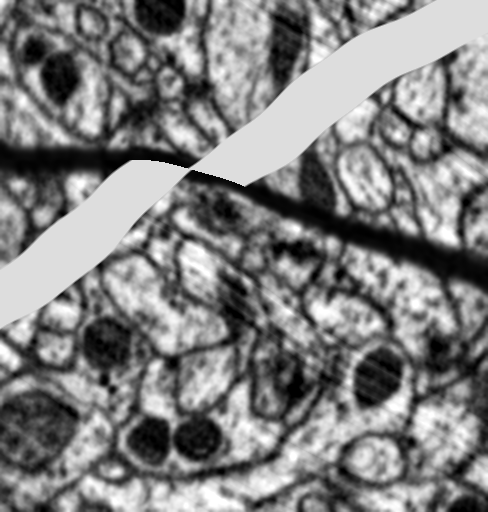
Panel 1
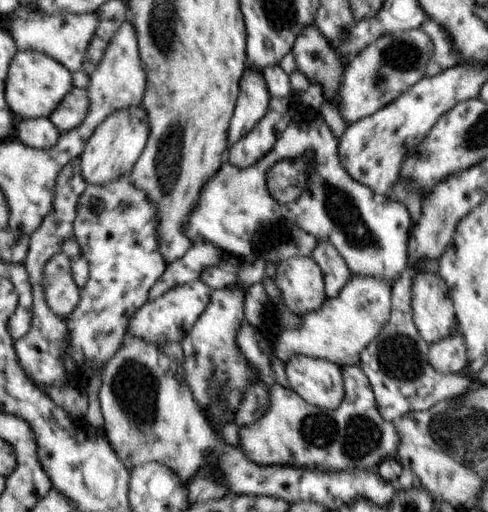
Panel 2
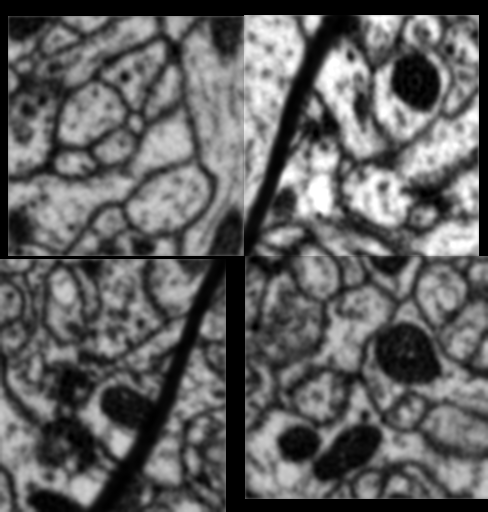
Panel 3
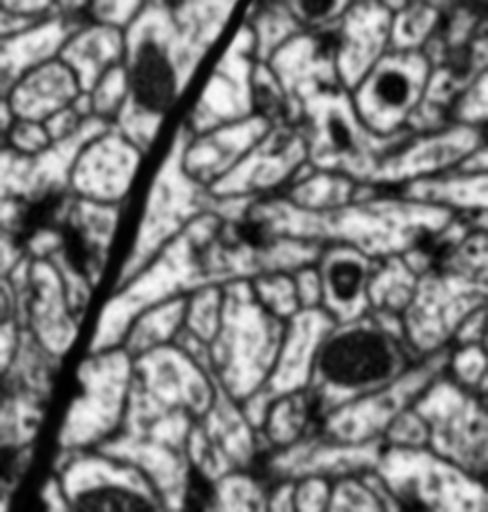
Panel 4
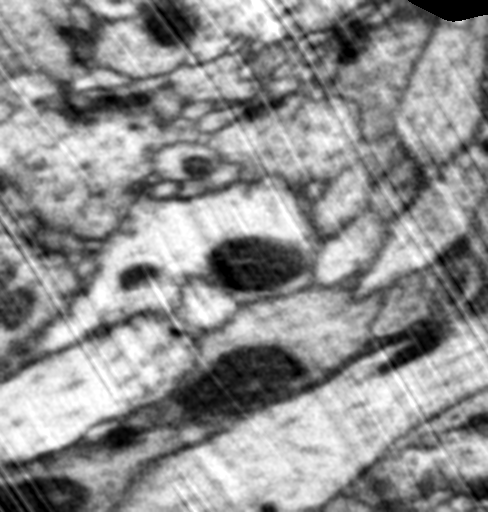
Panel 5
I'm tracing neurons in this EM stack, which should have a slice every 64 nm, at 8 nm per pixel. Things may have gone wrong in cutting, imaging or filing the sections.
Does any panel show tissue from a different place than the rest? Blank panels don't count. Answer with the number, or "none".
5

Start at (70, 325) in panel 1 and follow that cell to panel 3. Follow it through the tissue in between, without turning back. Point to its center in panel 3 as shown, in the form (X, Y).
(440, 292)

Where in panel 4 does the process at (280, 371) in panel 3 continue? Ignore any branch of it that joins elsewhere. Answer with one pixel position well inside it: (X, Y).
(310, 326)

